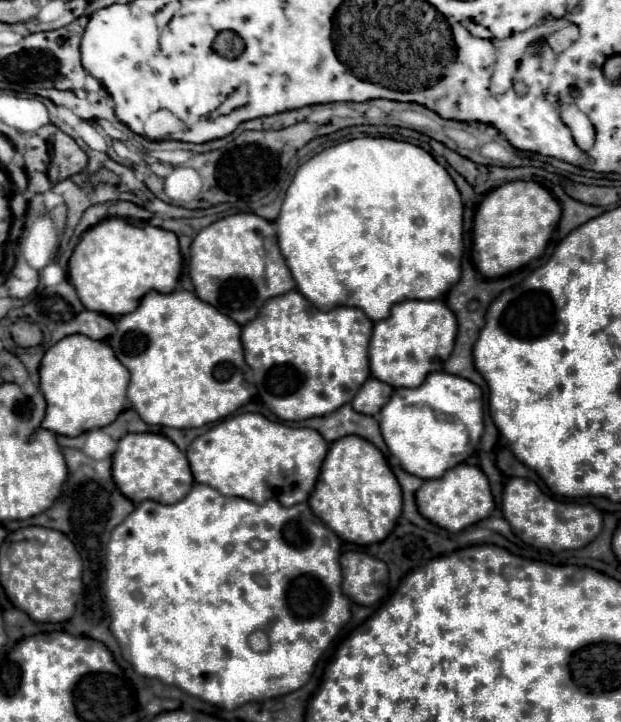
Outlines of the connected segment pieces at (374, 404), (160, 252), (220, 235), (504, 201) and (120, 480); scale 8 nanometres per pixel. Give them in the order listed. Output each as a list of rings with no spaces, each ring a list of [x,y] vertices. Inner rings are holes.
[[[369,378],[359,388],[359,392],[353,398],[351,406],[357,408],[357,412],[365,412],[369,416],[375,416],[389,402],[391,394],[393,394],[393,386],[377,380],[377,378]]]
[[[105,218],[91,226],[69,258],[69,280],[81,304],[93,312],[121,316],[133,312],[149,290],[173,292],[181,274],[179,240],[145,220]]]
[[[251,212],[225,216],[203,228],[191,244],[189,274],[195,294],[241,326],[253,320],[269,298],[295,288],[295,280],[277,248],[273,222]]]
[[[515,180],[489,192],[475,214],[473,262],[485,278],[499,278],[519,270],[545,252],[561,218],[561,204],[533,180]]]
[[[153,432],[127,434],[119,440],[119,448],[113,454],[113,480],[135,504],[143,500],[175,504],[193,488],[193,474],[187,456],[177,448],[173,440]]]

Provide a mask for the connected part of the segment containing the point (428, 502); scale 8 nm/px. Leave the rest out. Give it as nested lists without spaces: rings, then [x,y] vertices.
[[[457,464],[455,468],[449,468],[441,478],[423,482],[423,486],[417,490],[417,506],[419,512],[433,524],[449,532],[459,532],[465,526],[487,518],[495,508],[495,500],[489,488],[489,480],[479,466]]]

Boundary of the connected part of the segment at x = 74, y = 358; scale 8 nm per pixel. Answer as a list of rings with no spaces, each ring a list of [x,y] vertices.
[[[67,336],[51,346],[41,360],[41,392],[47,400],[47,414],[43,428],[63,434],[79,436],[81,432],[109,426],[127,404],[129,370],[117,360],[113,348],[89,336]]]

